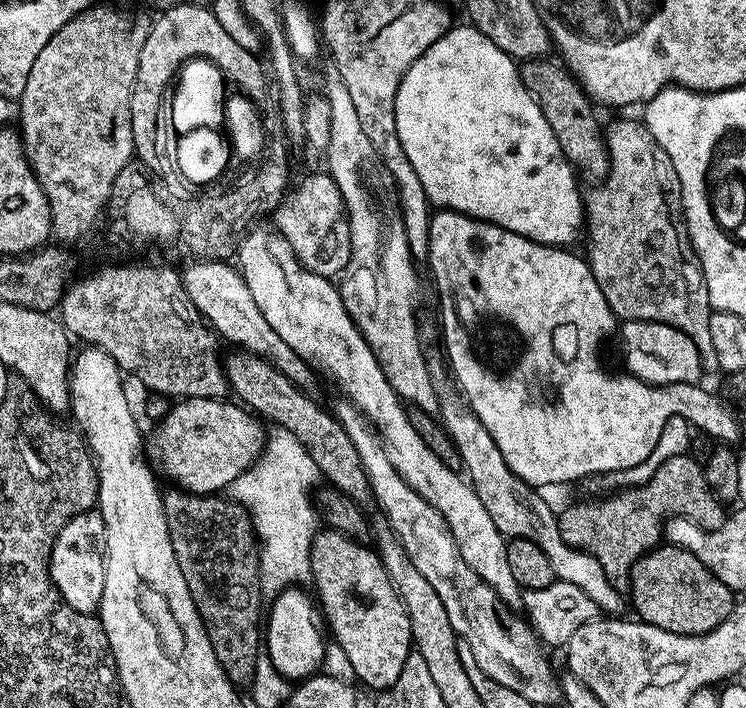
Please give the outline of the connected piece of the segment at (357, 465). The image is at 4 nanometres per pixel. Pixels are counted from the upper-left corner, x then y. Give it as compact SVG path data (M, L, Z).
M236 350L233 353L228 362L226 360L226 379L231 391L236 391L241 396L239 399L265 421L273 420L273 425L290 430L290 434L294 434L294 438L298 438L298 442L308 448L310 458L314 458L323 479L331 487L346 494L356 504L367 505L367 500L371 501L374 496L372 483L368 480L364 463L350 438L348 428L340 425L326 409L319 408L300 389L303 387L297 386L283 372L279 372L275 364L263 360L253 352Z

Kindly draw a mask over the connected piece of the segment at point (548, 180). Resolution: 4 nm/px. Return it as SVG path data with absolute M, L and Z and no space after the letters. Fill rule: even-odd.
M471 26L449 28L445 36L438 38L438 42L434 42L434 46L426 49L414 62L414 66L406 70L398 86L396 133L402 142L402 150L406 150L406 158L410 158L410 166L414 166L414 174L418 174L418 182L422 182L422 190L426 194L429 205L449 212L463 212L464 215L472 216L475 220L496 224L499 228L505 228L508 232L525 236L539 244L568 246L579 232L581 235L585 219L584 207L580 199L580 187L577 184L577 177L570 174L568 160L564 157L562 146L558 146L558 138L554 130L550 130L550 122L546 122L543 110L526 90L520 77L517 61L507 56L498 46L494 46L494 42L490 42L490 38L486 38L486 34L482 34L476 28Z

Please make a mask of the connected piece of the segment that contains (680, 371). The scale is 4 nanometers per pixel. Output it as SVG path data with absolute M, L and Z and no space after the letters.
M625 320L618 336L624 339L627 371L647 384L694 384L701 378L702 361L698 346L680 328L669 324L649 324L646 320Z

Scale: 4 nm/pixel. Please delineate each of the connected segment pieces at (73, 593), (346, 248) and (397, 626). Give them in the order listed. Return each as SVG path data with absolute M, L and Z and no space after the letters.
M89 510L79 512L58 534L58 538L52 547L52 556L48 559L48 572L52 575L52 585L60 591L63 598L74 610L89 614L99 613L102 602L102 586L104 585L104 554L102 545L104 542L104 520L99 511Z
M328 174L308 176L285 195L274 213L275 231L290 242L297 260L314 274L336 278L343 273L351 256L348 213L345 211L338 185Z
M320 530L312 539L312 553L307 563L312 567L310 580L316 583L316 592L320 595L319 607L322 609L323 619L324 616L328 619L332 636L336 639L337 646L344 651L353 674L368 688L383 690L394 686L394 682L398 682L398 674L402 674L402 666L406 666L406 658L414 651L414 645L406 606L396 593L396 587L390 582L380 557L359 539L342 532Z

